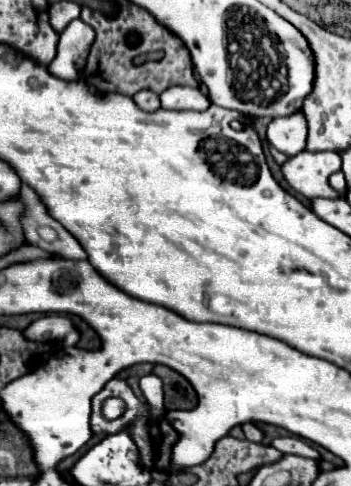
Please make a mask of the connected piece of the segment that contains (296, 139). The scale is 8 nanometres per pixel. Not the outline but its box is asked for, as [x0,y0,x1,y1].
[268,111,308,155]

